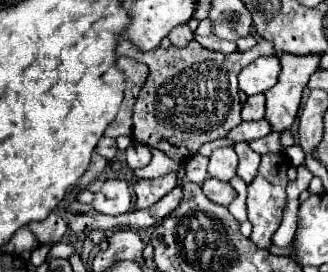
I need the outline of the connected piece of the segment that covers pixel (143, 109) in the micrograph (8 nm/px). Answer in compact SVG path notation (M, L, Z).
M266 39L258 41L248 51L234 51L230 55L214 53L190 41L184 49L170 47L164 51L156 47L152 51L140 51L132 41L120 41L118 55L134 57L150 67L146 85L142 87L134 105L134 129L132 141L154 149L160 149L174 161L186 161L198 155L200 147L208 141L224 139L230 129L242 123L238 101L238 73L262 55L276 55L274 45Z

